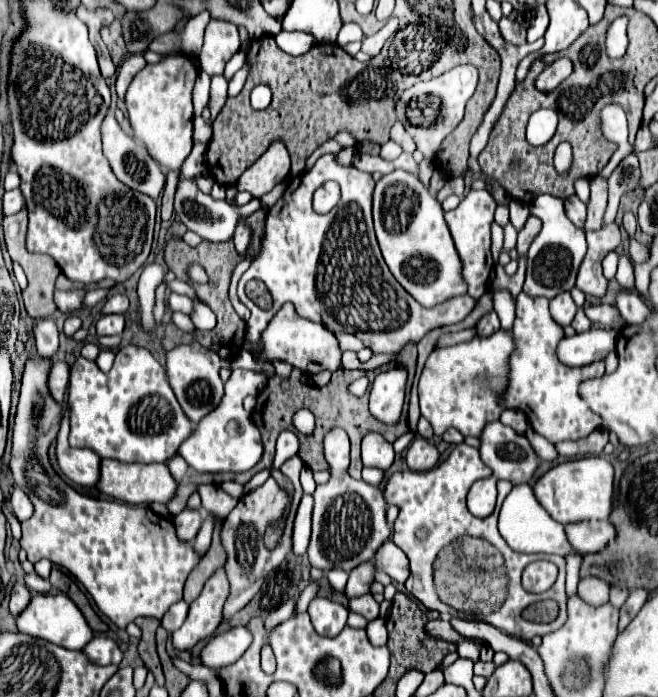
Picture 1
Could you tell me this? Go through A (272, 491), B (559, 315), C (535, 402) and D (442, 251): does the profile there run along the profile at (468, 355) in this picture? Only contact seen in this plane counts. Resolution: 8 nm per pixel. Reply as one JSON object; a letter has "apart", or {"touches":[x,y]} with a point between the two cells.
{"A":"apart","B":"apart","C":{"touches":[506,364]},"D":"apart"}

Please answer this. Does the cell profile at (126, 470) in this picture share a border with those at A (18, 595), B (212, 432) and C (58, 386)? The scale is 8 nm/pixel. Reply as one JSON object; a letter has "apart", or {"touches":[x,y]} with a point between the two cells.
{"A":"apart","B":"apart","C":"apart"}

